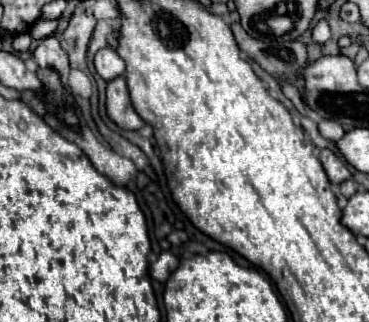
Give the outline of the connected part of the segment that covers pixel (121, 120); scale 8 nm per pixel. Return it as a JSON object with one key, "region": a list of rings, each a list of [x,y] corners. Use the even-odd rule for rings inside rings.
{"region":[[[118,76],[106,86],[106,112],[122,130],[140,130],[146,122],[136,114],[124,76]]]}

